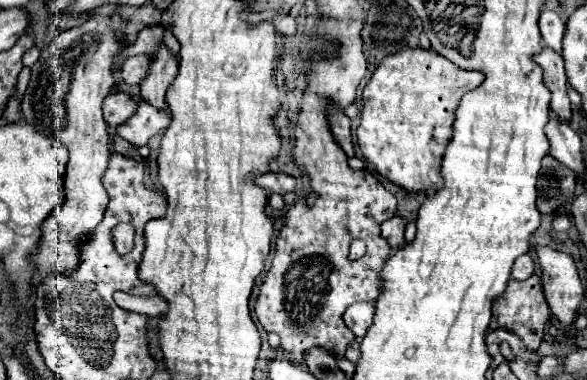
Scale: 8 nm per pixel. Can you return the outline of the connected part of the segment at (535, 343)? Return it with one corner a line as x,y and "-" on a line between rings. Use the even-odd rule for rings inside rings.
532,274
528,280
524,282
514,282
508,280
506,290
502,292
502,296
494,298
492,302
492,322
488,326
488,331
498,330
498,328
506,328
512,334
522,338
522,346
526,348
538,348
542,342
542,334
544,334
544,324
550,318
550,310
544,302
544,294
542,294
542,280
538,274

